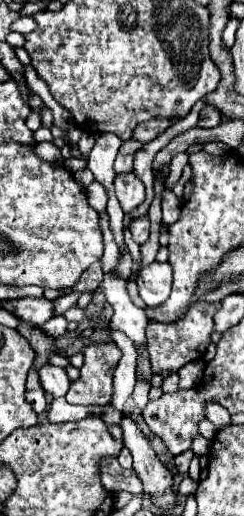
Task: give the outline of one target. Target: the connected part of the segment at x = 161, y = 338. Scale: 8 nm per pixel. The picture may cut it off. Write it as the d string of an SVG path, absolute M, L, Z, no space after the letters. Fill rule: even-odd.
M196 302L196 306L190 306L188 314L174 322L174 324L160 324L160 322L150 322L146 328L146 340L148 340L148 350L150 350L150 362L152 370L180 370L184 364L198 360L208 344L210 344L210 334L214 330L212 316L220 308L220 302L208 304L208 302Z

